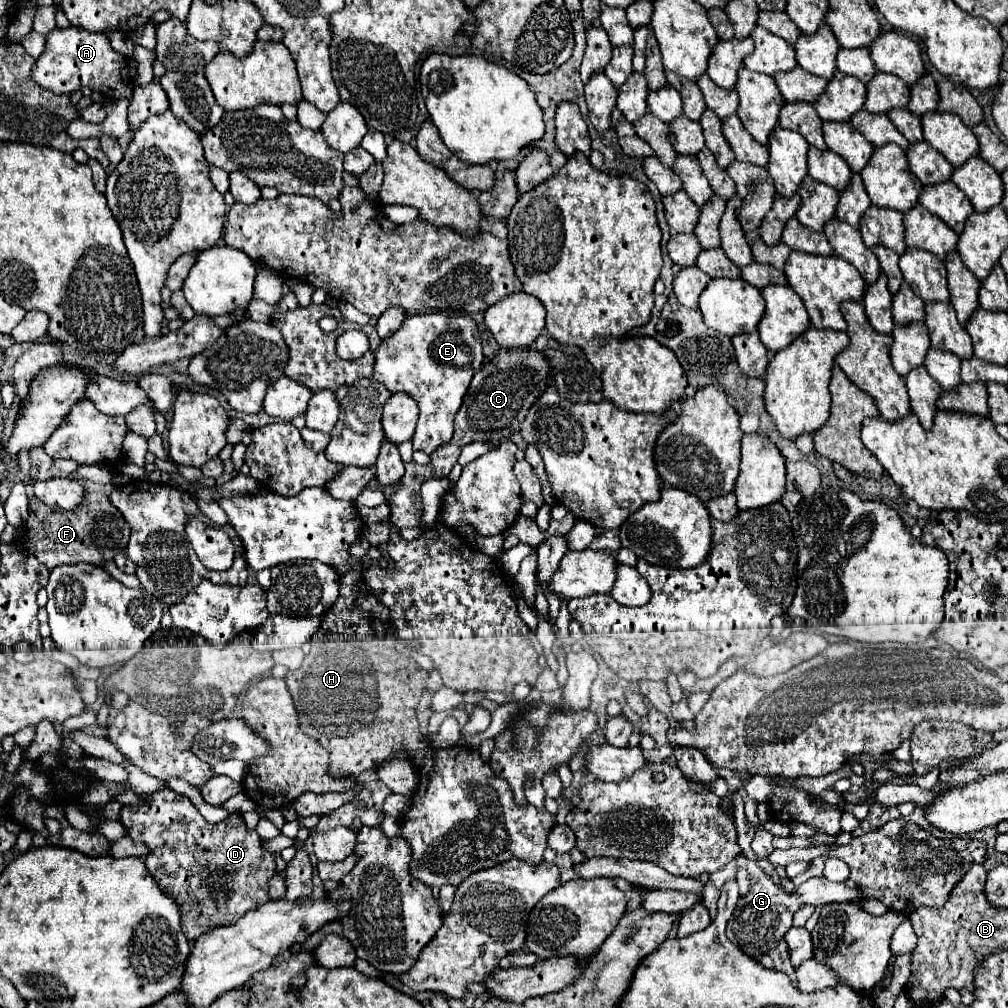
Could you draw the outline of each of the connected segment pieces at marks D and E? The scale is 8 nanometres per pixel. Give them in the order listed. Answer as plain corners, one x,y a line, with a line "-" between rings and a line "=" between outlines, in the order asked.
161,788
149,794
147,802
143,804
123,806
119,812
119,822
123,824
129,838
143,842
149,848
149,856
145,858
147,870
153,874
161,890
179,902
181,928
191,942
211,932
213,926
235,924
245,912
255,910
257,906
271,900
269,878
275,874
275,858
269,850
263,850
259,834
255,830
247,830
239,812
231,812
225,820
209,824
187,796
181,796
169,788
=
415,314
401,330
381,340
375,350
373,380
389,392
405,392
419,406
419,420
413,434
413,448
431,454
453,436
453,420
463,402
473,374
483,366
481,338
473,318
437,314

